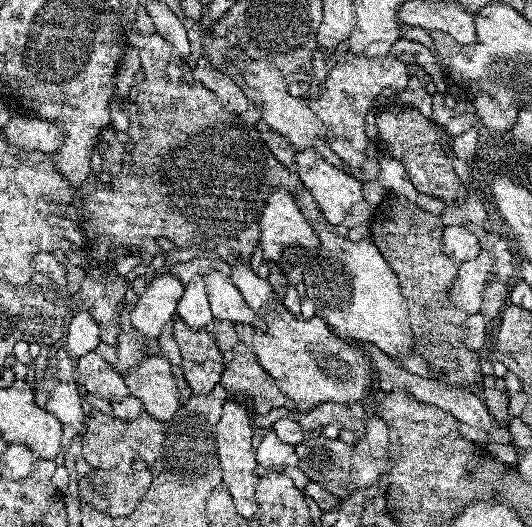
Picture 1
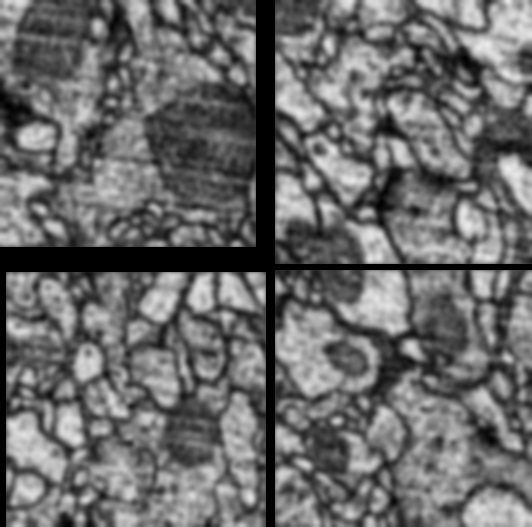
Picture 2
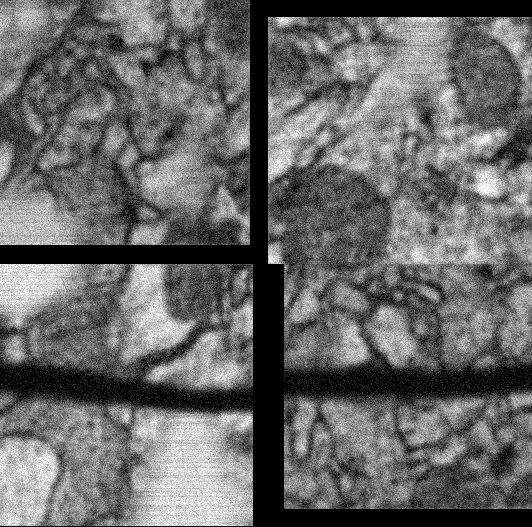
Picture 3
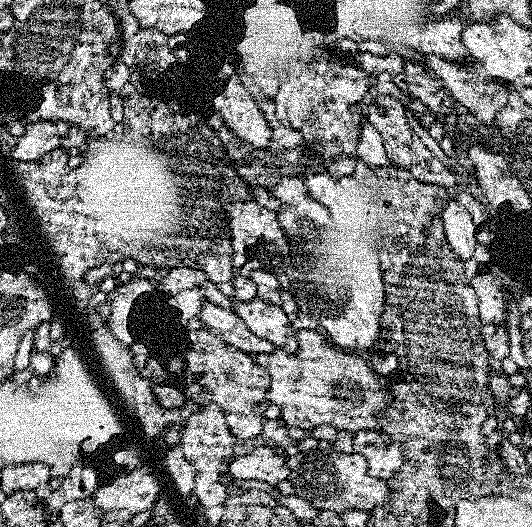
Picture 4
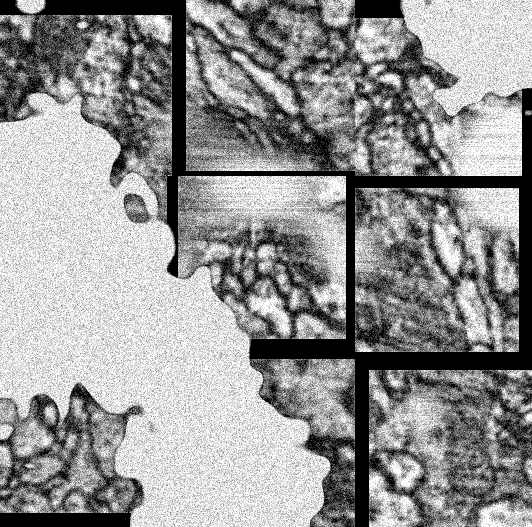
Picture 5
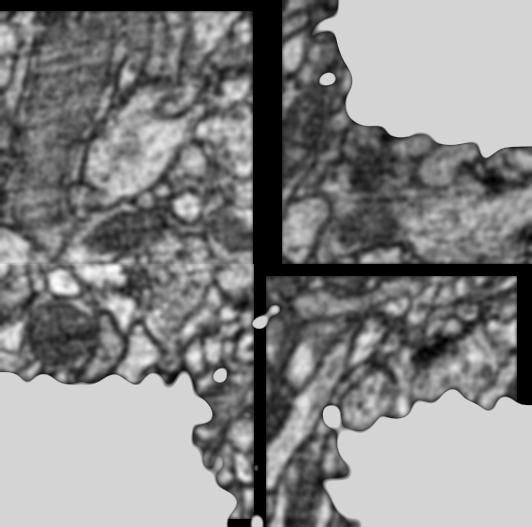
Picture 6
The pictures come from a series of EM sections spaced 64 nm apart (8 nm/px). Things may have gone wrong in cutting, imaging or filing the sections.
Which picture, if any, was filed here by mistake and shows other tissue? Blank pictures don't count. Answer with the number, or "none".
none

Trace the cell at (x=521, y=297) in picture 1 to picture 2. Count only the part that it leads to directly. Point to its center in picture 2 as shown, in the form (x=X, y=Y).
(x=531, y=283)

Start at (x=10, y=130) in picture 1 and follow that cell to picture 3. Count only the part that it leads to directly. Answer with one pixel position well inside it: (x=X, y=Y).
(x=485, y=180)

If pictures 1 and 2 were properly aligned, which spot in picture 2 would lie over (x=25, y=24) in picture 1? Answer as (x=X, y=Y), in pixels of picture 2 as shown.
(x=16, y=25)

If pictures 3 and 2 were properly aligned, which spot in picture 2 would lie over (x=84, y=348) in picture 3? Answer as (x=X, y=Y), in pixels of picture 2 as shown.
(x=427, y=315)

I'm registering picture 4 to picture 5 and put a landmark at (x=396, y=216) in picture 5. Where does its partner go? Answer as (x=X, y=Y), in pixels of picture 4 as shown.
(x=415, y=208)

